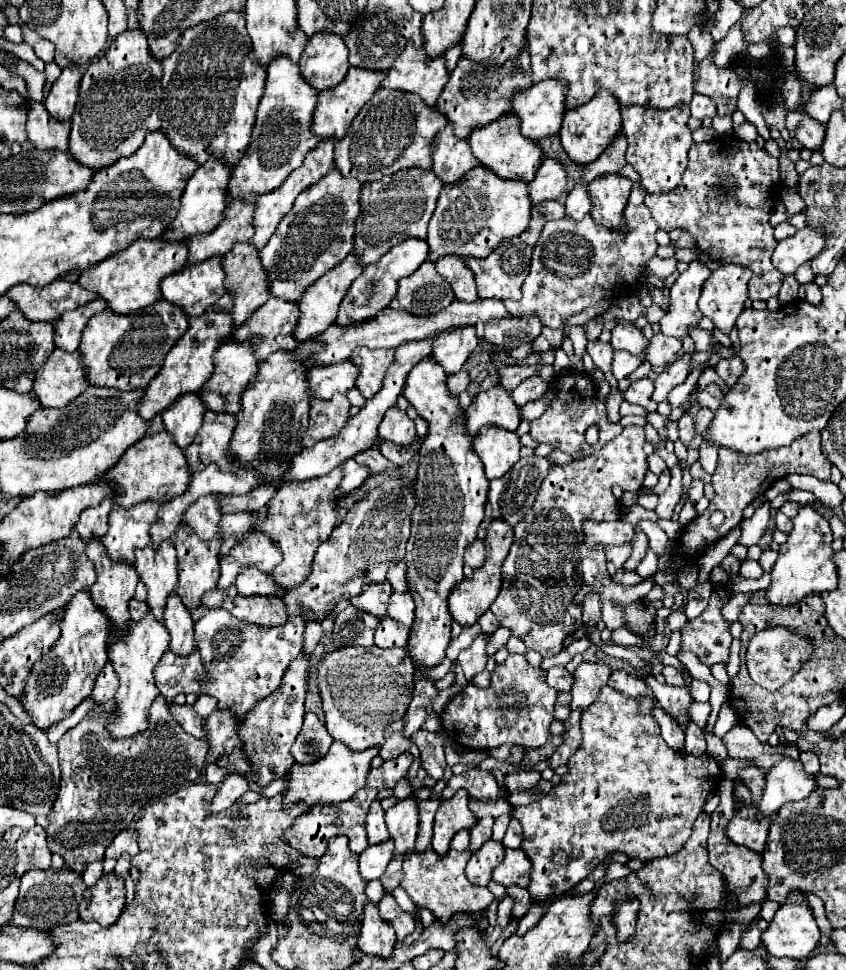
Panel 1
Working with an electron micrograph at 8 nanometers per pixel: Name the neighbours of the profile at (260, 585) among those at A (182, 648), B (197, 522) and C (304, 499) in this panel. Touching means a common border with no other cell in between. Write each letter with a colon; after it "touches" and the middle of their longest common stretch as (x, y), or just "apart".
A: apart
B: apart
C: touches (274, 580)

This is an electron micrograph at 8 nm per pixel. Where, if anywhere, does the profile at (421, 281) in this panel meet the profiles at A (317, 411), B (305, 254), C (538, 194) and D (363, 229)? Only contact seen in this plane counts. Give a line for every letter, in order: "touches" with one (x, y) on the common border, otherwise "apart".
A: apart
B: apart
C: apart
D: apart

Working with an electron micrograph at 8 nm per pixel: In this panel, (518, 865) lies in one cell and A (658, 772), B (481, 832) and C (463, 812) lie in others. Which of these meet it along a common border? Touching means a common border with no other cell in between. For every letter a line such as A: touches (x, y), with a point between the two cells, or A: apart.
A: touches (530, 863)
B: apart
C: apart

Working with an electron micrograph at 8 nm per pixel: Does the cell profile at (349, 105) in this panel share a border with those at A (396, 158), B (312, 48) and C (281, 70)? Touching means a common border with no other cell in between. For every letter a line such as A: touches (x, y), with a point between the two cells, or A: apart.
A: touches (357, 113)
B: touches (336, 84)
C: touches (313, 119)

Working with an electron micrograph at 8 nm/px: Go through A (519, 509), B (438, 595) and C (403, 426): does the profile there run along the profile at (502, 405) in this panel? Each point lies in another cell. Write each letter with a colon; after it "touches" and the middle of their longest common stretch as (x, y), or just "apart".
A: apart
B: touches (465, 427)
C: apart

